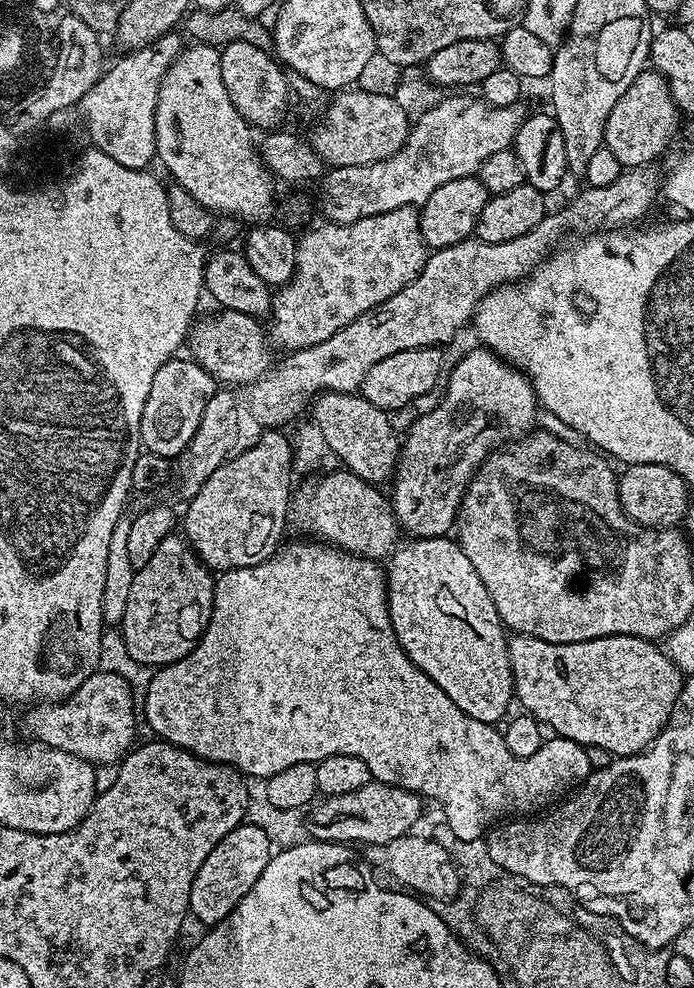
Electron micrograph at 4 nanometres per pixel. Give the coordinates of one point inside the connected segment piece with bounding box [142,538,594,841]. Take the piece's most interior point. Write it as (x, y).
(308, 653)

